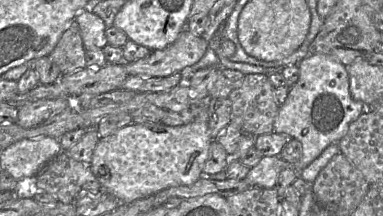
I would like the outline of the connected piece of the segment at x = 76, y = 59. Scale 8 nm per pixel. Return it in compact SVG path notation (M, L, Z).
M73 20L49 57L59 67L62 75L68 75L86 67L85 52L79 25Z

